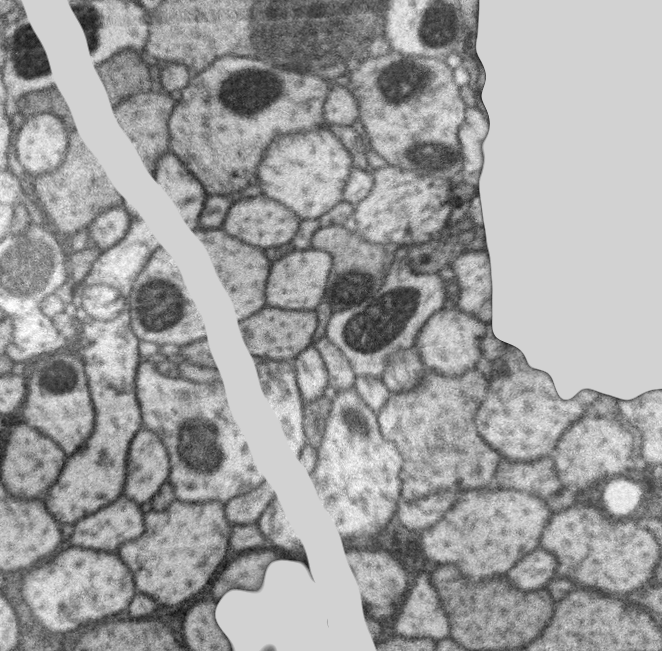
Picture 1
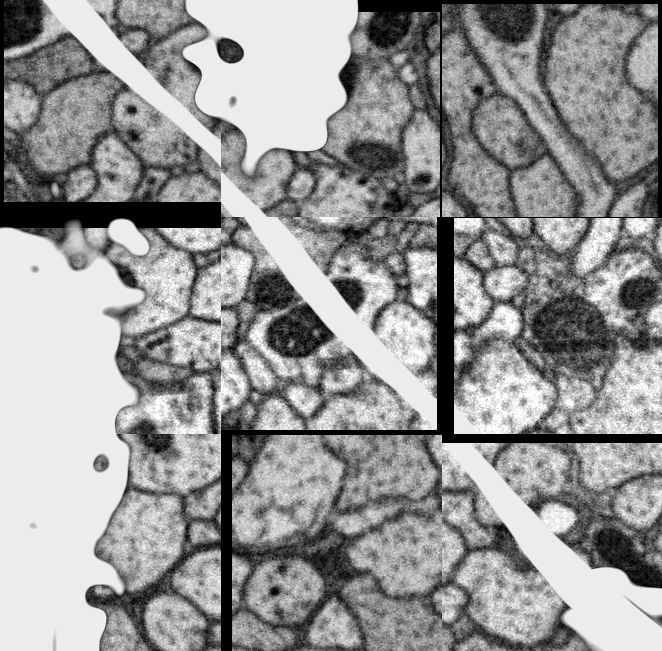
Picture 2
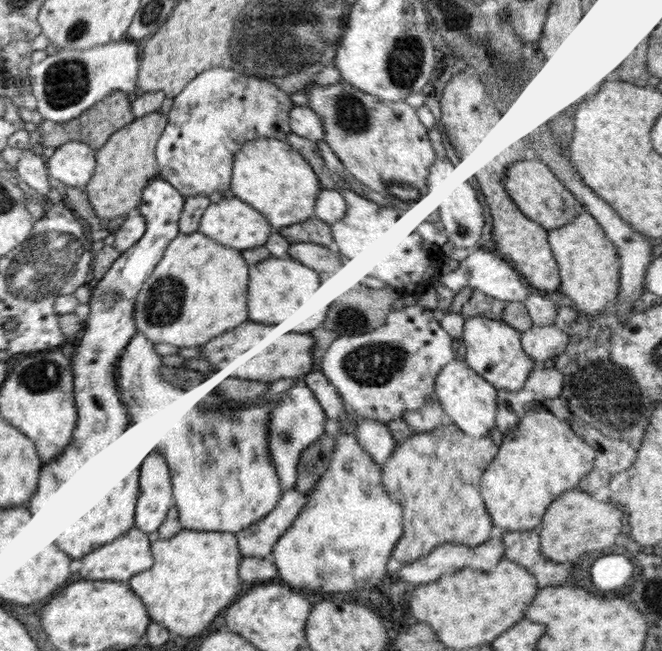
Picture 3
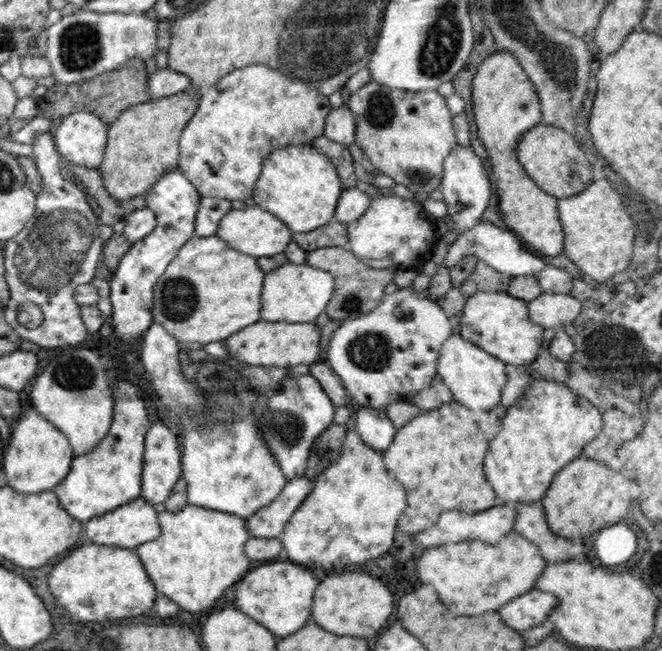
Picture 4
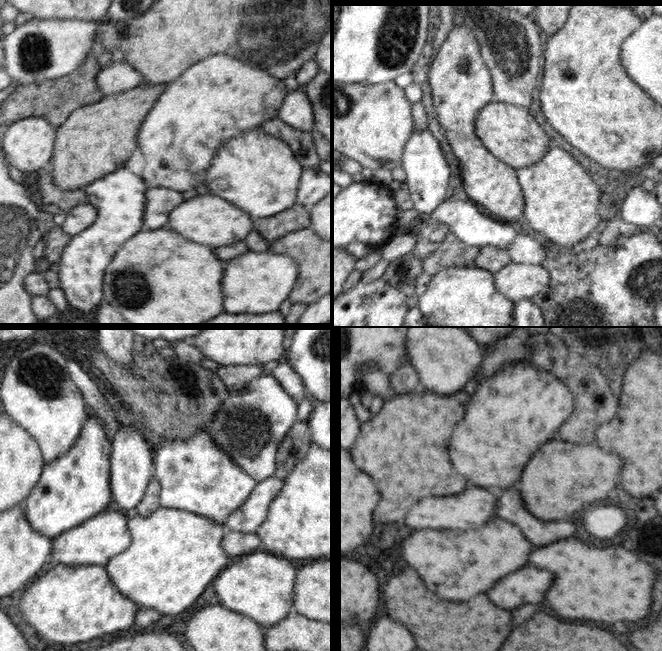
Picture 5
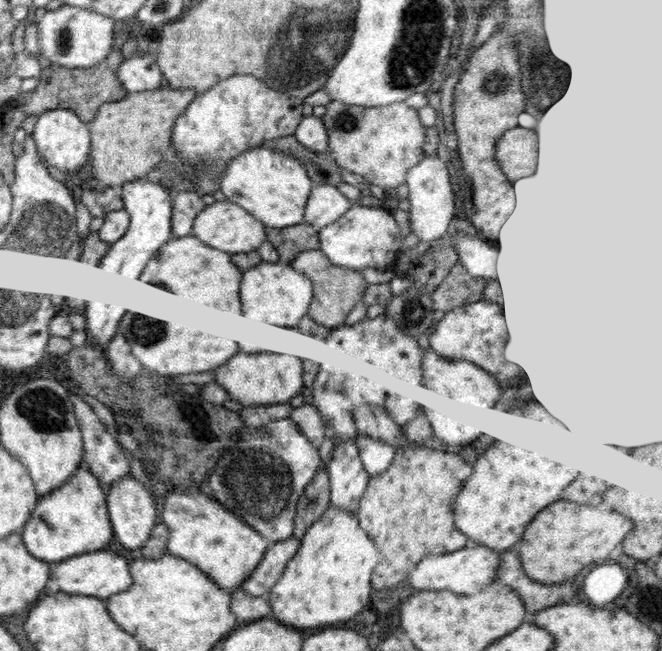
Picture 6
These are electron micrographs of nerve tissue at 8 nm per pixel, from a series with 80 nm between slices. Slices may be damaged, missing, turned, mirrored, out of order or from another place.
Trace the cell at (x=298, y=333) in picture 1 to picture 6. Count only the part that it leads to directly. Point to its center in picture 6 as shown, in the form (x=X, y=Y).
(x=247, y=381)

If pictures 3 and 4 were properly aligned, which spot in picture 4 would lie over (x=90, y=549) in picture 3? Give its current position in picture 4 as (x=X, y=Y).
(x=95, y=511)

